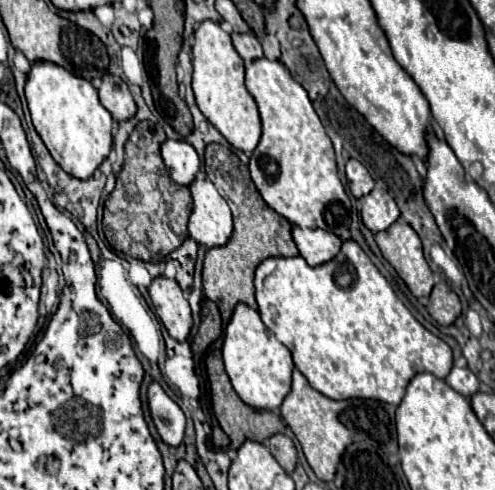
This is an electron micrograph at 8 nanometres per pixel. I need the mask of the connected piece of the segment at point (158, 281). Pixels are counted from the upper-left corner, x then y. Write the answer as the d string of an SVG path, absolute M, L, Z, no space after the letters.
M165 276L155 278L149 288L149 296L155 306L155 316L163 322L169 336L177 342L185 342L193 328L193 316L177 280Z

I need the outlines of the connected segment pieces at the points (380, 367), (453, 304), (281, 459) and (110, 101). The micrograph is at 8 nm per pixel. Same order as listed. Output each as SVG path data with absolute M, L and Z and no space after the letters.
M347 240L333 260L317 268L311 268L301 256L267 258L255 272L255 288L265 326L291 350L295 366L309 384L331 400L371 398L399 406L415 374L431 372L437 378L445 378L453 368L451 348L413 318L355 240Z
M445 280L437 282L431 292L431 302L427 306L427 312L443 326L449 326L455 322L455 318L461 314L461 300L459 296L449 288Z
M275 434L269 440L269 448L271 448L271 454L275 456L275 460L281 464L281 468L287 474L291 474L297 466L297 448L291 442L291 438L287 438L285 434Z
M111 74L103 76L103 84L99 88L99 100L113 114L113 118L117 122L125 122L125 120L133 118L137 112L135 100L133 100L127 84L121 78L111 76Z

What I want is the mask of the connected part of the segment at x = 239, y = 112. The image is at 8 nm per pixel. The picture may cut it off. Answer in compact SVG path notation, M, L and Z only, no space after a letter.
M205 20L195 30L193 44L193 92L203 116L227 138L235 148L251 156L261 138L261 120L257 104L245 88L245 66L237 54L231 34L227 34L217 22Z

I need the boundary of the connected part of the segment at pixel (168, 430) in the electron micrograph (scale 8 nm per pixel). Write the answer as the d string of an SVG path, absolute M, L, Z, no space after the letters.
M157 382L149 384L147 396L151 418L163 442L167 442L169 446L179 446L186 428L186 416L183 410L165 394L165 390Z

